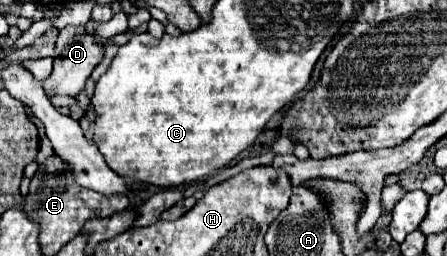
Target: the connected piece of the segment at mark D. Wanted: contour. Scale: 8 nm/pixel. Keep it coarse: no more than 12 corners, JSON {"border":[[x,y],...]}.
{"border":[[83,25],[63,27],[47,97],[75,97],[105,47]]}

